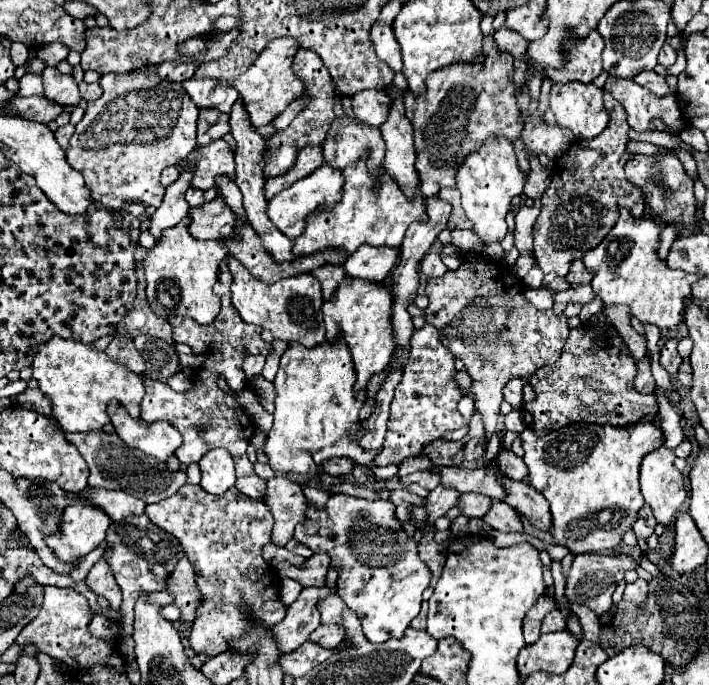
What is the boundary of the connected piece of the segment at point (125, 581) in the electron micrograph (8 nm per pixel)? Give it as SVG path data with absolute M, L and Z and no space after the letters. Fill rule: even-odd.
M146 515L140 517L126 517L124 521L114 521L108 527L106 533L106 551L102 555L122 589L124 601L122 601L122 613L124 613L124 631L132 635L132 619L134 619L134 603L136 597L148 591L162 591L166 577L172 573L178 559L184 557L184 551L178 543L178 539L160 527L156 527Z

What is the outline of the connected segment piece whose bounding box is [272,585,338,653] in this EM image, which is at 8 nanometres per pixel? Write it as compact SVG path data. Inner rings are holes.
M320 587L320 589L302 589L298 599L288 607L284 621L272 627L276 641L280 641L280 653L290 653L308 641L308 635L320 625L320 613L316 609L318 601L338 593L338 587Z

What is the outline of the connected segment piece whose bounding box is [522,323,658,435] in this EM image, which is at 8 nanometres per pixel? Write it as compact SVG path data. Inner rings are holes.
M582 323L580 329L570 329L570 337L564 345L564 351L560 355L560 359L544 369L538 369L528 381L534 385L536 391L536 399L526 403L522 407L522 417L524 423L534 429L538 435L546 435L550 431L556 431L568 423L598 423L598 425L628 425L628 423L638 423L644 415L648 413L656 413L658 411L658 403L656 403L656 395L642 395L638 391L632 389L632 381L636 375L636 361L628 355L620 335L616 329L610 329L608 333L608 343L610 347L604 347L600 343L594 341L598 333L592 329L590 323Z

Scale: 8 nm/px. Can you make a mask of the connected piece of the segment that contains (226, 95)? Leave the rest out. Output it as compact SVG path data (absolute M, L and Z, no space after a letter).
M188 79L182 83L190 99L200 109L218 109L222 113L230 113L238 93L232 85L218 79Z

